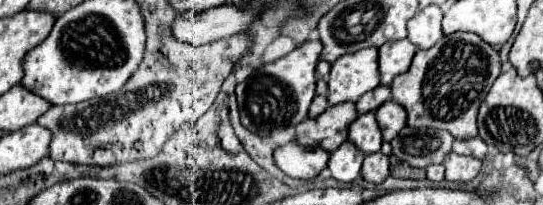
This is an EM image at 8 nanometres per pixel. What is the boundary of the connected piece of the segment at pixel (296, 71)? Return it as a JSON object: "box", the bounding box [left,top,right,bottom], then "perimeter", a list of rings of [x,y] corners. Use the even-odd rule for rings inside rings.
{"box":[235,39,319,135],"perimeter":[[[319,39],[305,41],[285,57],[255,69],[243,83],[239,83],[235,95],[243,127],[259,135],[269,135],[273,129],[295,127],[297,123],[301,123],[303,117],[307,117],[309,105],[315,97],[315,67],[319,61],[319,53]]]}

